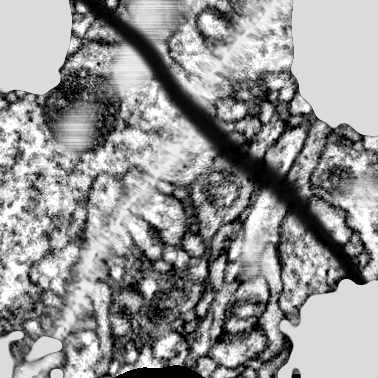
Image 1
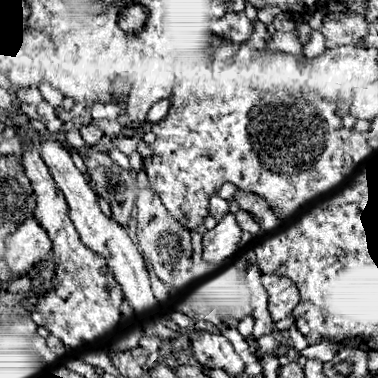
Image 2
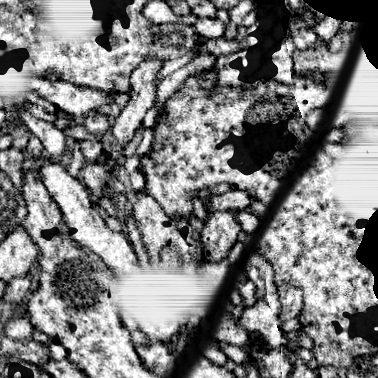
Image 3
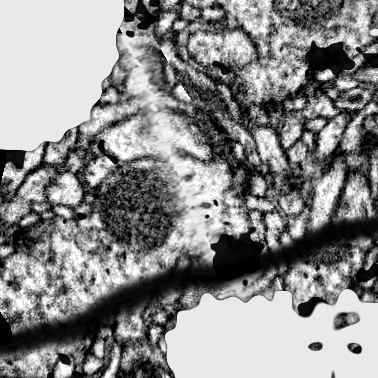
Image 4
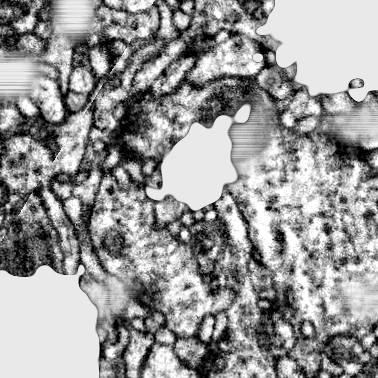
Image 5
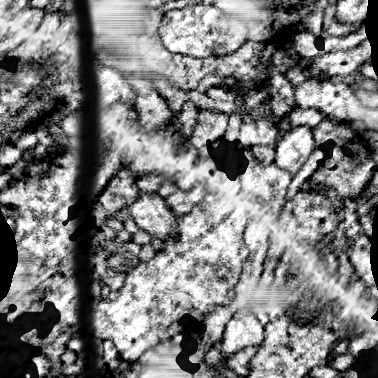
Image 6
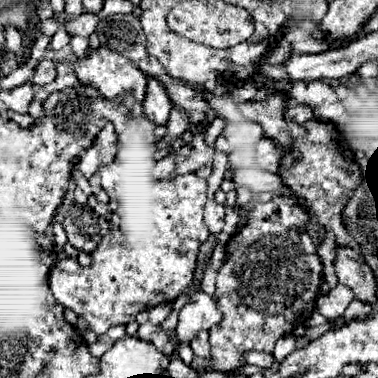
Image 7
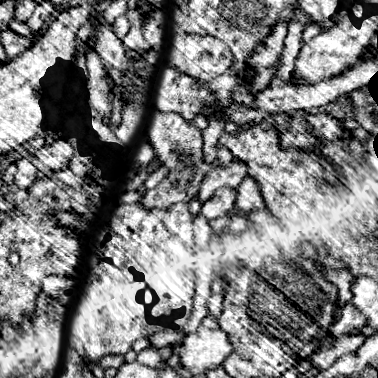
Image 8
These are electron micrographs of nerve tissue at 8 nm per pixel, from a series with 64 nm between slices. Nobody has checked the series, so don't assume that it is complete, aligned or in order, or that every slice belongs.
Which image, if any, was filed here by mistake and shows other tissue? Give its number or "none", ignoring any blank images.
none

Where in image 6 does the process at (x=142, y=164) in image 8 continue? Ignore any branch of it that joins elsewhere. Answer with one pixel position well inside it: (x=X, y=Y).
(x=154, y=110)

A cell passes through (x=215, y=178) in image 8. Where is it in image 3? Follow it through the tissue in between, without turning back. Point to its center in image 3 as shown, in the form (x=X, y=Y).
(x=94, y=123)

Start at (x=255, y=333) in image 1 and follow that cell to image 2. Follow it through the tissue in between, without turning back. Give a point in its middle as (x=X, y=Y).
(x=126, y=364)

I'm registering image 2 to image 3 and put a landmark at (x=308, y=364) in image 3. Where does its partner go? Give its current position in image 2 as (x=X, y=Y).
(x=299, y=360)

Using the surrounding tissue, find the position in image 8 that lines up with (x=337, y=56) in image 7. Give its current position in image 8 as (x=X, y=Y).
(x=320, y=87)

